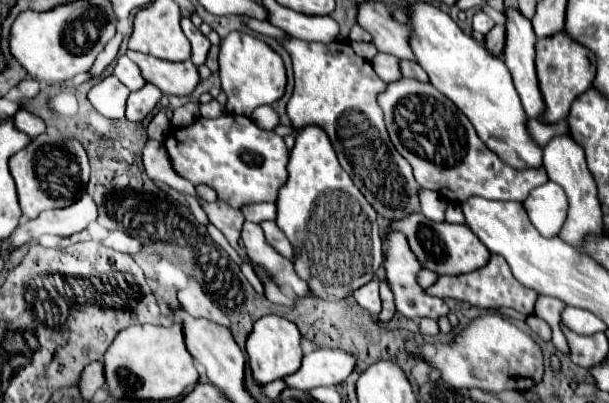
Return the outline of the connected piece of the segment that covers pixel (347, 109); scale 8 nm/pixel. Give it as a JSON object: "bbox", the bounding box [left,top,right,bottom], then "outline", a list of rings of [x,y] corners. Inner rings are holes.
{"bbox":[282,36,420,220],"outline":[[[292,36],[282,40],[292,58],[296,88],[290,98],[288,116],[294,128],[318,124],[330,136],[342,168],[360,188],[370,206],[384,220],[400,220],[420,212],[420,184],[412,176],[410,164],[392,146],[386,132],[378,96],[386,90],[386,82],[378,78],[372,64],[360,58],[348,42],[304,42]]]}

